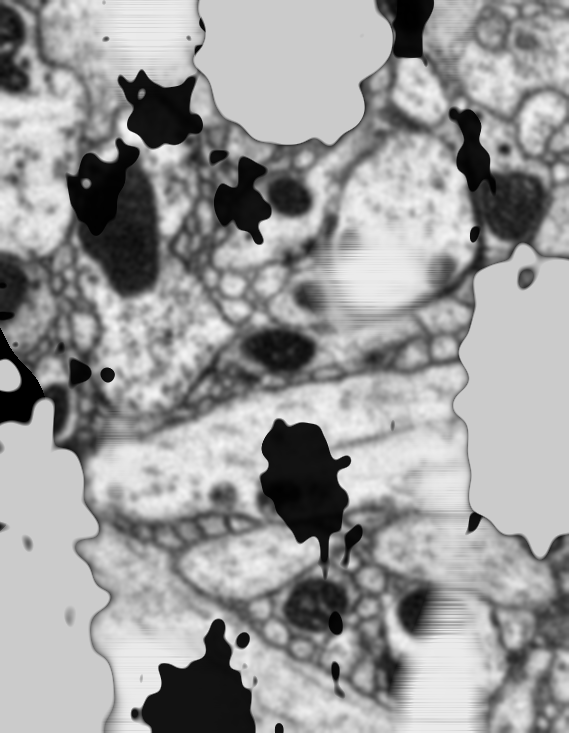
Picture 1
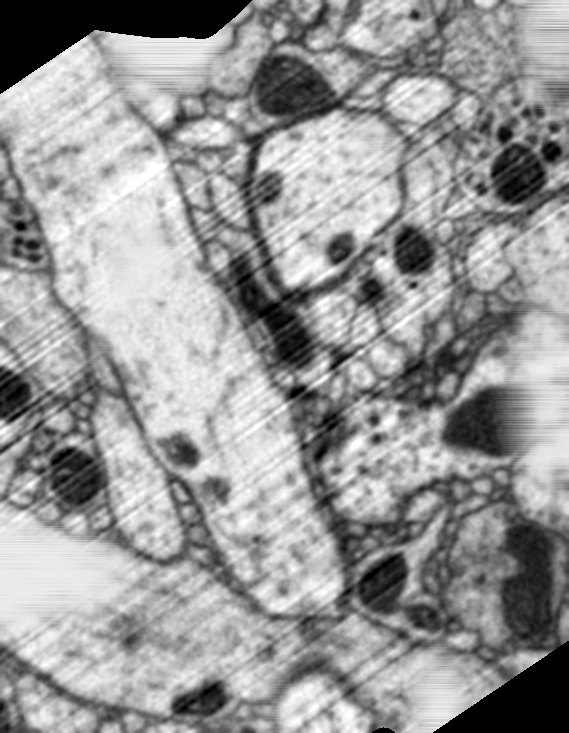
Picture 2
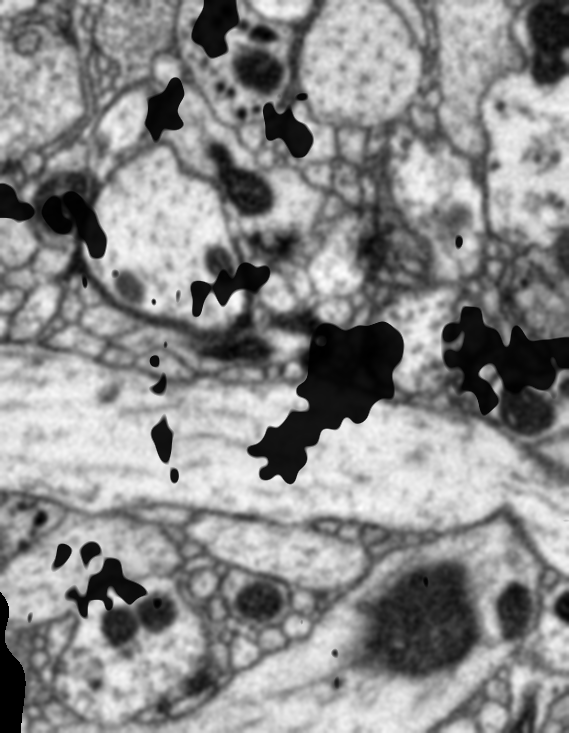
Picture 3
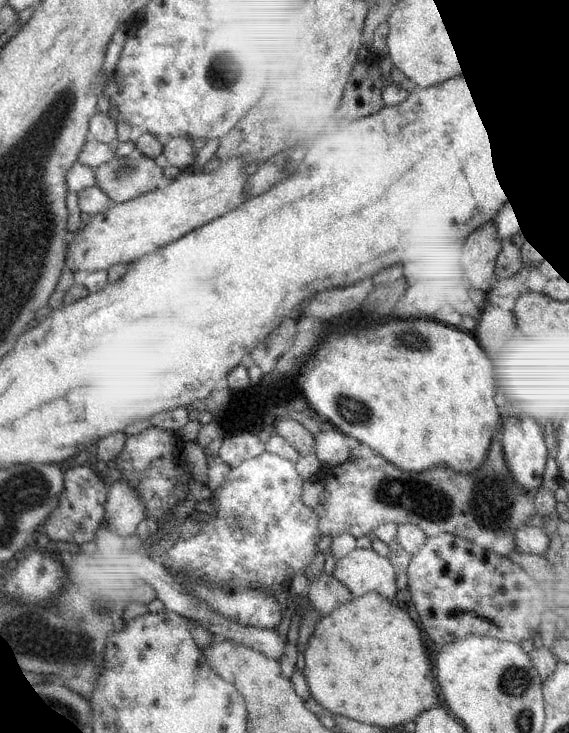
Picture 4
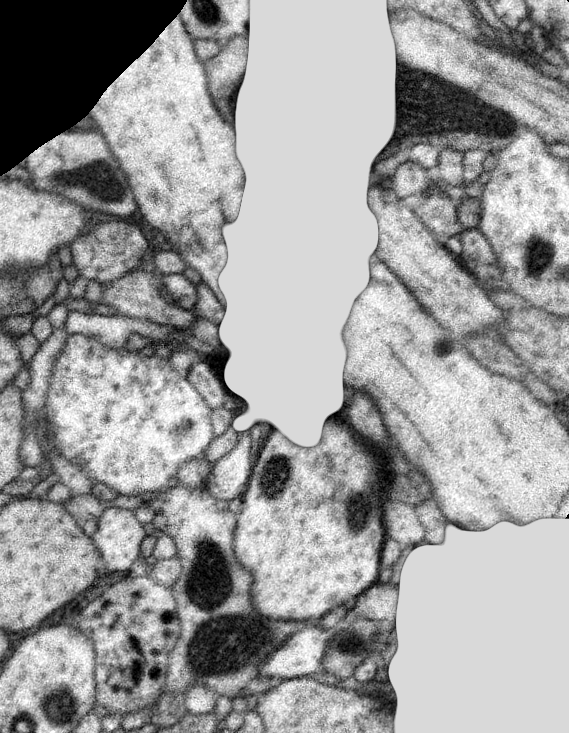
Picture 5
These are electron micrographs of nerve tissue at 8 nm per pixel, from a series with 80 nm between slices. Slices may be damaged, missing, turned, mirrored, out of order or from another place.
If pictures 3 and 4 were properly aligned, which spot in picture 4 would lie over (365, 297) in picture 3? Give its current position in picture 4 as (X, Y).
(225, 479)

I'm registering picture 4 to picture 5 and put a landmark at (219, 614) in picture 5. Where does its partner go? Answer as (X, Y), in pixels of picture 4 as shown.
(464, 496)

